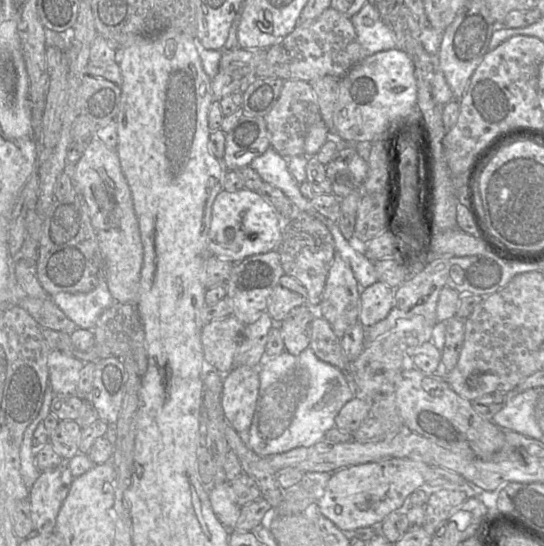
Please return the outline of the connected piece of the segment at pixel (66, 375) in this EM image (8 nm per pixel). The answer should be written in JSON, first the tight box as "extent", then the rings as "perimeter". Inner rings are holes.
{"extent":[48,350,84,395],"perimeter":[[[51,350],[48,355],[48,385],[55,395],[73,395],[77,392],[80,371],[84,362],[60,351]]]}

